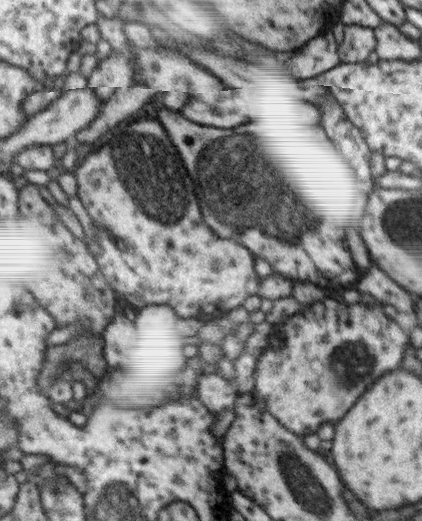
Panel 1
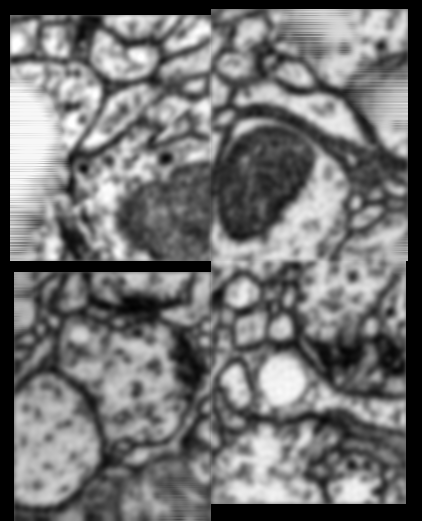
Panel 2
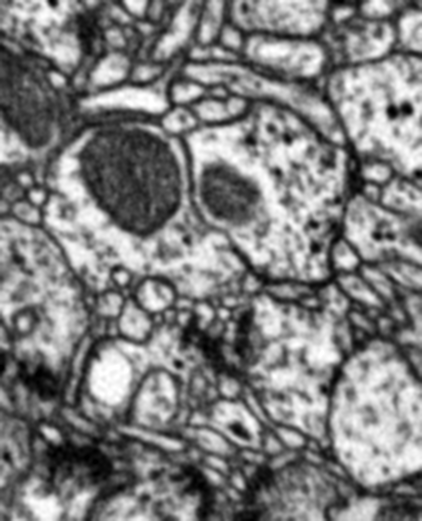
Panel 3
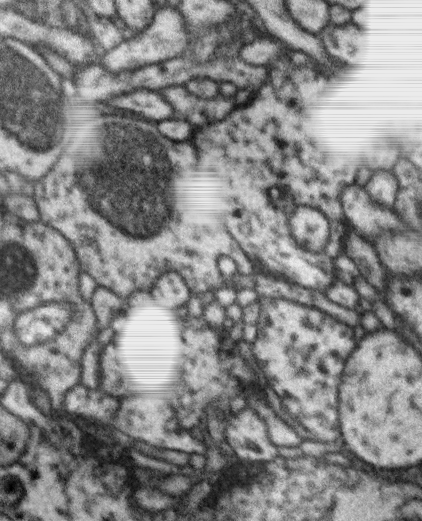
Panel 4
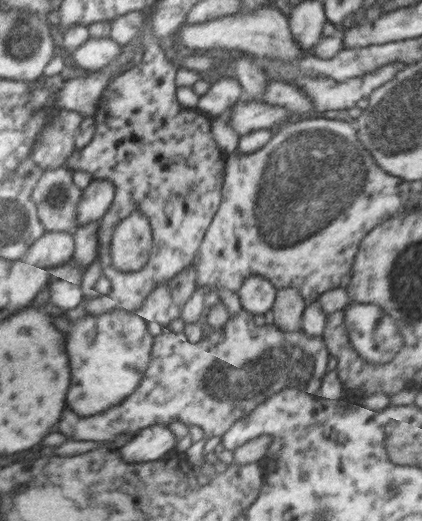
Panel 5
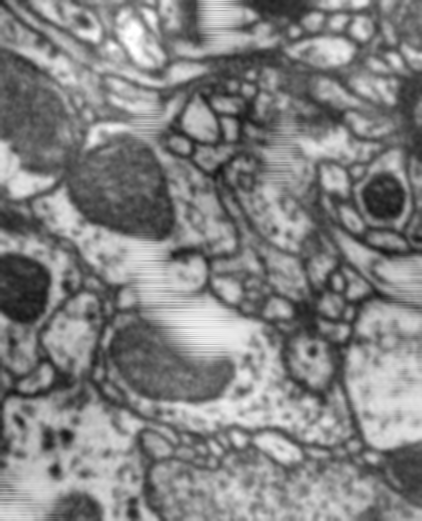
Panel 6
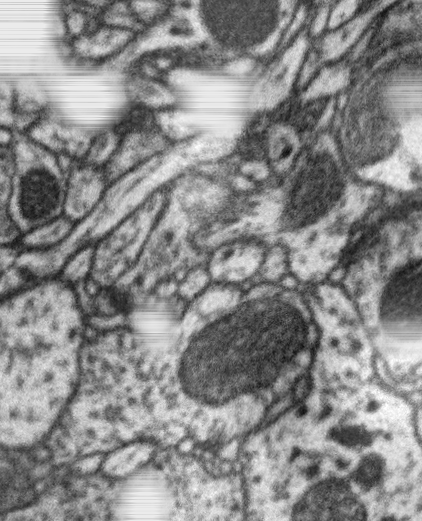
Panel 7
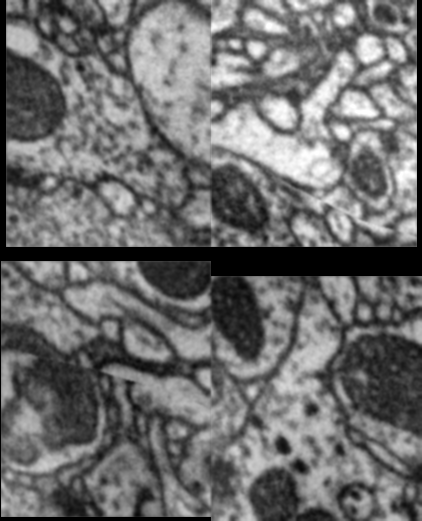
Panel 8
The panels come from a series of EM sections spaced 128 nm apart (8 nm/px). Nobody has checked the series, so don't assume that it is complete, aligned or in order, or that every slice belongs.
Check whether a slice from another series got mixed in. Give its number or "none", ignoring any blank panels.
none

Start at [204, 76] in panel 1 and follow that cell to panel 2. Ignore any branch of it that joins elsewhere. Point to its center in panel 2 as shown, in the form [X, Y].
[207, 116]

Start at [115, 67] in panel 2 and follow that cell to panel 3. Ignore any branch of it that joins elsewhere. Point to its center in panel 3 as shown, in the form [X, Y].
[301, 58]

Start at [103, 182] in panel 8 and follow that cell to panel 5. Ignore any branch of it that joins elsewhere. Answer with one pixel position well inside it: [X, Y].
[155, 443]

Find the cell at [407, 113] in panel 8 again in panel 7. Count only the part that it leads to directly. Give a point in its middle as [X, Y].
[29, 94]

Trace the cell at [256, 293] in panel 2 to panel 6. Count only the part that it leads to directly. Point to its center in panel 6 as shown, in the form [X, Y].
[188, 273]

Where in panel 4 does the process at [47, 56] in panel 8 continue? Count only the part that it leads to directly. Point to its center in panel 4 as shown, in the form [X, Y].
[198, 366]

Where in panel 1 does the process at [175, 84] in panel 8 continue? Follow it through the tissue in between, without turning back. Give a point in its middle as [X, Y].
[395, 447]

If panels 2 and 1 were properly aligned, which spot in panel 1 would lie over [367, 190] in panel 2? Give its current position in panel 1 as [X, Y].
[54, 181]

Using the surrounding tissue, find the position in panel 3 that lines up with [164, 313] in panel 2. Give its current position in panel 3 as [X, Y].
[263, 288]

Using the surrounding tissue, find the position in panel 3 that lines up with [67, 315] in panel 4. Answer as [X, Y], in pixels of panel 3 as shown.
[65, 311]

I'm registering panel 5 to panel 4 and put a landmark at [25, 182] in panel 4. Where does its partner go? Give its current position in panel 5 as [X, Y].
[416, 177]

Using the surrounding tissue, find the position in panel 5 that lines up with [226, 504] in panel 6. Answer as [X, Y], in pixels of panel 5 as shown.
[187, 509]

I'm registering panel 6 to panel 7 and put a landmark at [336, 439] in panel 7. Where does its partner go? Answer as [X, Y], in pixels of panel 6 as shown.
[73, 441]

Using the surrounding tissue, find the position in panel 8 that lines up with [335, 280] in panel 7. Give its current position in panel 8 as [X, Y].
[315, 300]

